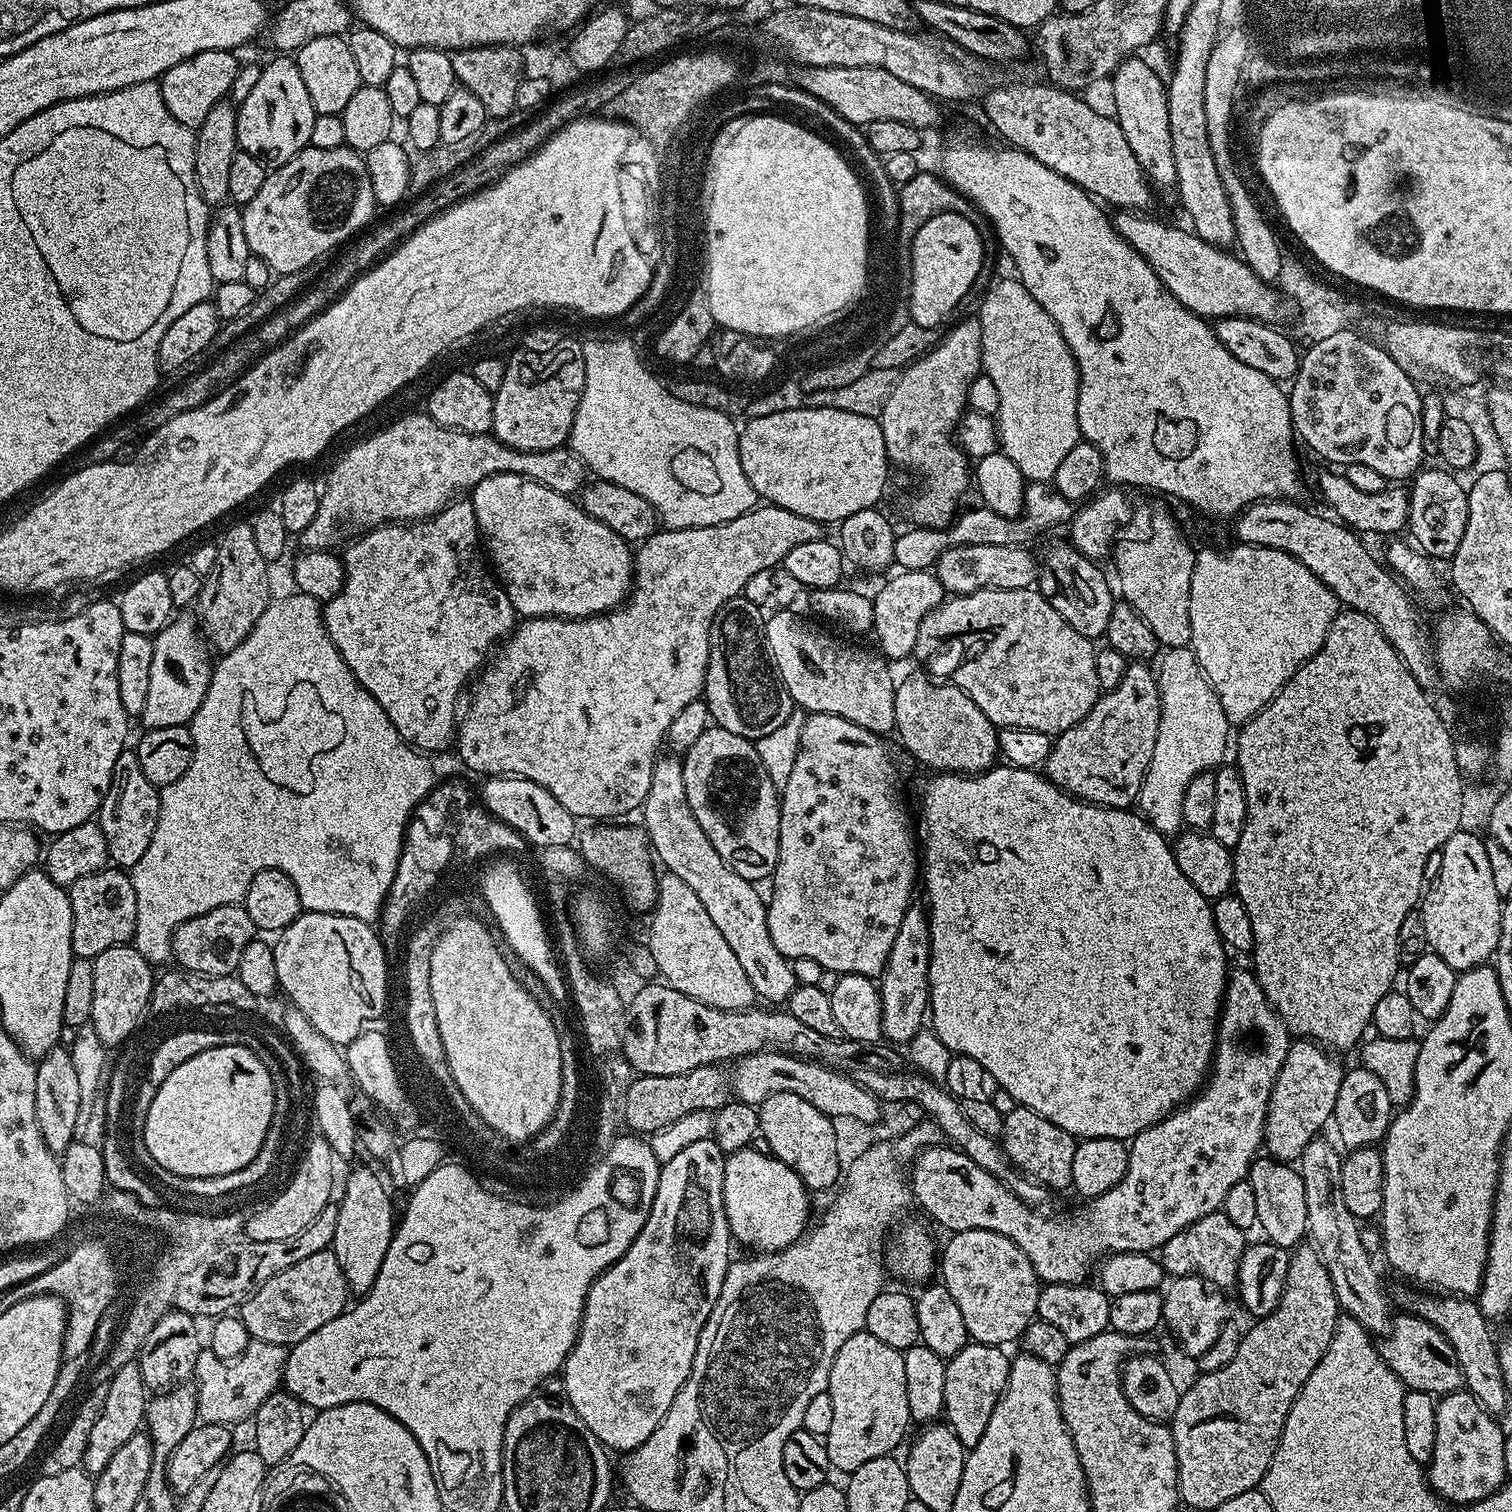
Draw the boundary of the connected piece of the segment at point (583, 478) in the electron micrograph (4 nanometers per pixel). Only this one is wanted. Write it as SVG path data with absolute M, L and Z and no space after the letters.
M423 411L412 412L409 416L404 416L401 420L396 420L393 424L385 426L381 432L376 432L373 436L368 436L365 440L360 440L336 465L332 468L332 473L328 476L328 481L322 484L322 491L320 494L320 505L318 506L318 514L314 518L314 522L310 522L310 526L306 526L304 532L299 533L298 540L300 540L300 548L304 550L328 550L336 544L344 536L344 531L347 528L353 528L353 533L360 534L370 528L379 528L381 524L389 522L415 522L417 520L427 520L429 516L438 515L447 504L452 503L457 494L467 493L469 490L475 488L478 482L482 482L482 478L493 476L494 474L502 474L503 472L513 472L519 476L530 478L534 482L542 482L542 486L550 486L550 490L558 490L558 494L563 496L575 497L577 493L583 489L584 485L589 483L590 473L588 467L582 462L582 458L578 458L578 454L573 452L571 447L565 446L562 448L555 448L554 450L542 450L541 452L519 452L510 446L503 444L501 440L497 440L491 434L470 434L469 432L459 432L453 428L442 426L438 422L434 422L434 418L425 414Z

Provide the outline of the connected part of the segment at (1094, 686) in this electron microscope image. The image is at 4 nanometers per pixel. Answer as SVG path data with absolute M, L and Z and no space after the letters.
M1035 587L983 588L974 592L974 598L978 600L970 600L970 604L1014 606L1014 610L1006 614L1008 618L994 630L994 654L1000 652L1000 658L1006 656L1002 652L1008 652L1002 644L1010 644L1014 632L1020 642L1022 638L1032 636L1030 656L1026 662L1016 662L1014 672L984 674L984 678L976 680L962 680L962 676L954 676L955 683L961 686L964 693L974 698L974 706L978 706L978 710L982 710L982 714L986 714L997 729L1042 730L1053 738L1082 722L1082 718L1090 714L1096 699L1102 695L1098 674L1094 670L1097 645L1078 634Z

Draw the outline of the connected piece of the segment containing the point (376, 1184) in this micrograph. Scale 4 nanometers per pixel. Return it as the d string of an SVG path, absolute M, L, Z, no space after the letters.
M356 1168L347 1173L344 1194L338 1205L338 1226L330 1250L334 1258L338 1258L338 1266L342 1266L349 1293L366 1294L374 1286L378 1270L382 1270L386 1250L390 1250L394 1235L392 1200L383 1182L370 1169Z

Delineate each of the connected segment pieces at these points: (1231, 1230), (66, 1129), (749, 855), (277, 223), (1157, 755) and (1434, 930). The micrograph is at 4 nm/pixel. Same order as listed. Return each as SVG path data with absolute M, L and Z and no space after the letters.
M1223 1210L1211 1212L1167 1240L1159 1249L1158 1259L1169 1277L1196 1275L1221 1290L1232 1290L1238 1278L1238 1262L1246 1247L1244 1236L1245 1229L1234 1226Z
M54 1046L45 1056L39 1057L34 1078L34 1118L38 1118L38 1130L42 1132L42 1138L50 1151L64 1153L77 1139L76 1127L80 1124L80 1103L83 1100L86 1100L86 1094L78 1088L78 1073L74 1070L74 1062L67 1047Z
M709 726L705 732L697 734L696 741L689 746L688 753L683 753L682 759L690 810L694 810L694 818L698 818L698 826L706 830L706 838L710 838L714 850L722 854L722 862L726 862L730 870L742 874L742 878L753 882L767 881L778 862L780 792L774 782L770 782L770 774L766 774L766 766L762 766L762 758L758 758L755 743L738 734L730 734L725 728Z
M309 146L284 164L273 167L266 182L262 182L262 190L258 190L258 195L243 205L242 211L242 230L246 230L246 242L253 256L262 258L262 262L266 262L273 273L283 274L311 269L311 264L319 256L351 241L357 233L373 223L378 205L374 198L374 186L370 182L368 162L361 153L347 146L334 150L318 150Z
M1191 647L1169 648L1163 653L1164 661L1158 667L1158 683L1160 686L1160 721L1158 722L1158 738L1154 742L1154 758L1150 758L1150 766L1146 770L1146 778L1140 787L1139 811L1145 820L1158 829L1165 838L1172 838L1181 831L1182 797L1186 794L1186 786L1190 786L1190 778L1215 769L1225 763L1224 755L1230 752L1230 725L1222 710L1222 702L1218 702L1218 694L1204 677L1204 671L1198 666L1198 658Z
M1467 830L1456 832L1446 838L1438 853L1438 864L1439 860L1436 881L1427 885L1418 911L1422 926L1426 926L1429 949L1459 974L1479 964L1488 964L1495 957L1500 941L1502 897L1494 890L1490 857L1481 837Z

